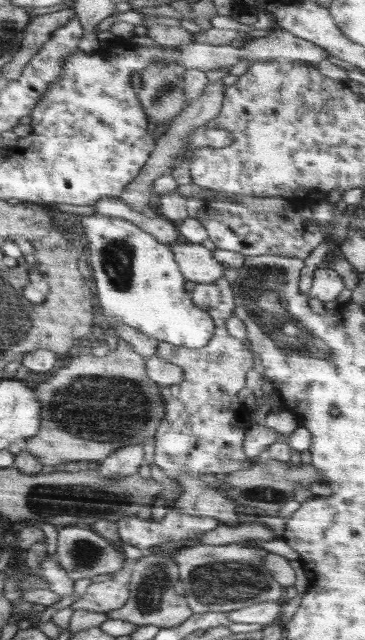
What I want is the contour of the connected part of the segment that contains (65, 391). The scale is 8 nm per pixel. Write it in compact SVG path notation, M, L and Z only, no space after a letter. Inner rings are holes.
M119 341L118 348L111 351L108 357L88 356L88 359L80 359L80 355L76 356L66 367L56 371L54 377L49 375L36 387L35 393L41 407L40 427L38 433L21 442L21 446L24 451L37 457L45 468L68 461L99 462L120 447L143 446L150 437L154 439L158 425L166 417L166 406L160 389L147 377L144 357L134 352L126 341Z

